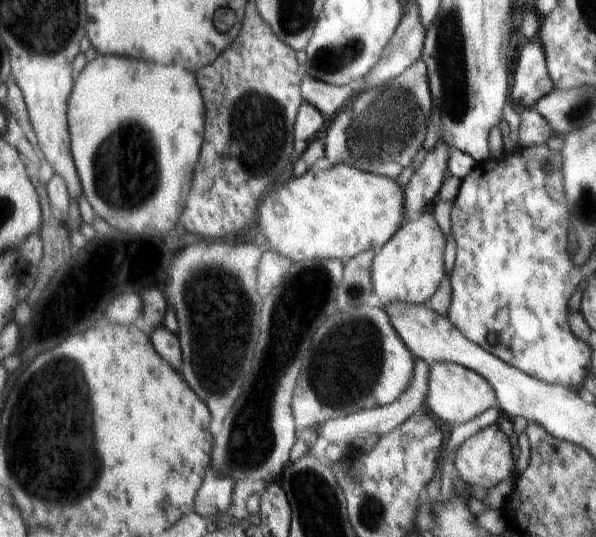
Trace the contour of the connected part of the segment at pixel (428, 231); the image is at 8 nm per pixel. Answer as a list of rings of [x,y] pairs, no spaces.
[[[421,212],[412,218],[405,218],[397,232],[378,250],[372,260],[372,285],[374,293],[379,297],[381,306],[393,301],[411,304],[428,304],[445,274],[443,252],[446,238],[433,213]]]

